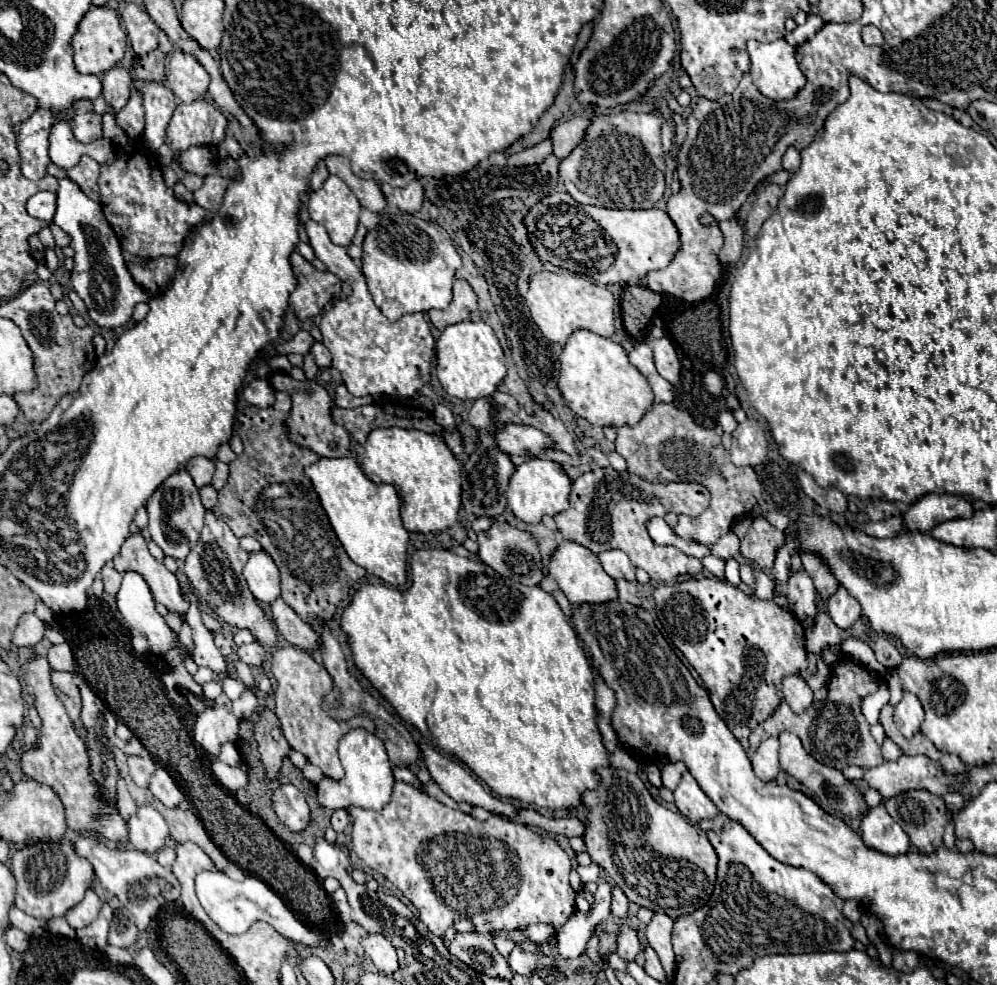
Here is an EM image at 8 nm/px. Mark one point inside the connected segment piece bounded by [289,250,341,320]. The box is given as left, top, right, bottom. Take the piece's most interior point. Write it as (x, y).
(314, 289)

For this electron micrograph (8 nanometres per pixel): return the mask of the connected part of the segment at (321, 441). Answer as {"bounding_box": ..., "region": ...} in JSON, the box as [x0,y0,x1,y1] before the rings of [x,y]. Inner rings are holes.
{"bounding_box":[269,372,351,458],"region":[[[275,372],[269,378],[269,382],[273,390],[281,390],[291,396],[291,410],[289,410],[289,420],[285,420],[285,426],[289,428],[289,440],[293,444],[313,450],[319,456],[327,456],[327,458],[347,456],[349,442],[351,442],[349,432],[331,420],[331,396],[321,384],[317,384],[315,380],[299,382],[285,372]]]}

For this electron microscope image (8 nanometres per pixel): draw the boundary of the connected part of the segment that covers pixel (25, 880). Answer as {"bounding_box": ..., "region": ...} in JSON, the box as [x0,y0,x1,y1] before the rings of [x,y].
{"bounding_box":[11,842,93,918],"region":[[[39,842],[15,850],[11,856],[13,876],[17,880],[15,906],[35,918],[65,916],[75,904],[79,904],[93,882],[93,866],[75,854],[71,842]]]}

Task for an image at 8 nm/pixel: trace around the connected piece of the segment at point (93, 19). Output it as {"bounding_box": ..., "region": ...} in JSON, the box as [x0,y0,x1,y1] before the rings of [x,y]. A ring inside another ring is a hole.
{"bounding_box":[73,6,127,76],"region":[[[91,6],[91,10],[81,20],[77,34],[73,36],[75,68],[83,74],[101,76],[123,60],[125,48],[127,48],[127,34],[121,30],[115,10],[107,6]]]}

